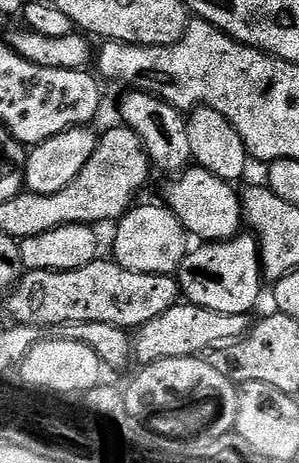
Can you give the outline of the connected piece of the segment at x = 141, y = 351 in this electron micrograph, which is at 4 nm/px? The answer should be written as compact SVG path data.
M181 301L175 303L162 317L146 321L146 325L135 328L131 336L132 353L135 362L147 365L154 361L173 359L174 357L200 357L211 347L224 347L235 344L252 330L253 320L248 315L234 313L214 313L198 305Z

